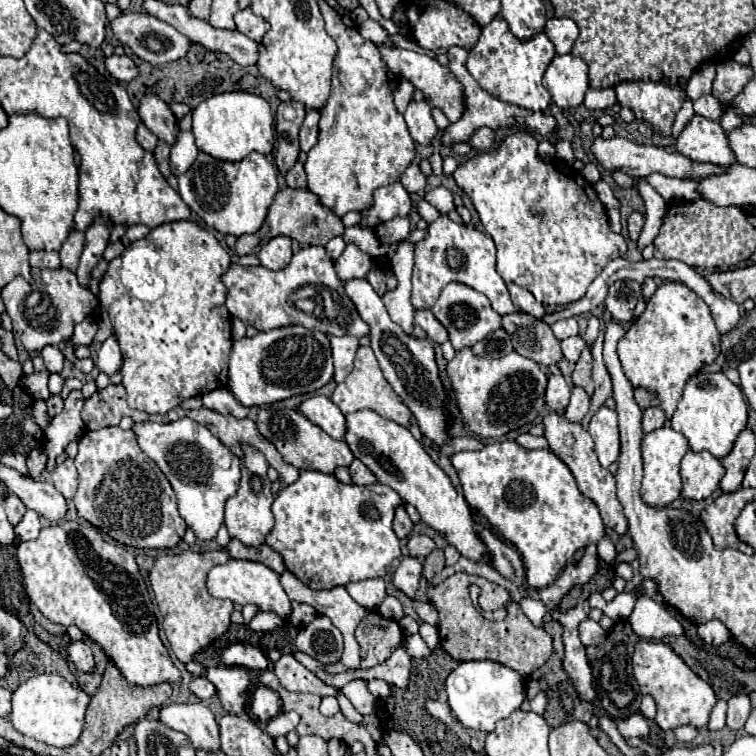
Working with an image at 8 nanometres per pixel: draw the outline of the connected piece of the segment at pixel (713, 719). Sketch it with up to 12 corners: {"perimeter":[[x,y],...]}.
{"perimeter":[[718,700],[712,708],[708,728],[726,726],[726,702]]}

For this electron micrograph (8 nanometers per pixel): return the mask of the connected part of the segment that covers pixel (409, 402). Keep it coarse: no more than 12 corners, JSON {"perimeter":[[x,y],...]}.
{"perimeter":[[364,278],[344,282],[386,380],[424,436],[448,410],[434,348],[404,334]]}

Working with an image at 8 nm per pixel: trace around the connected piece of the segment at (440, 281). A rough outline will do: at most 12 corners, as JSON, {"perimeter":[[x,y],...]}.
{"perimeter":[[446,214],[414,244],[412,304],[450,282],[516,312],[492,238]]}

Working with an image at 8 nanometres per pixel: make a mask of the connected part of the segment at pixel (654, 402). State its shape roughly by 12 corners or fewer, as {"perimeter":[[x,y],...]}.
{"perimeter":[[636,388],[636,402],[642,408],[660,406],[658,396]]}

